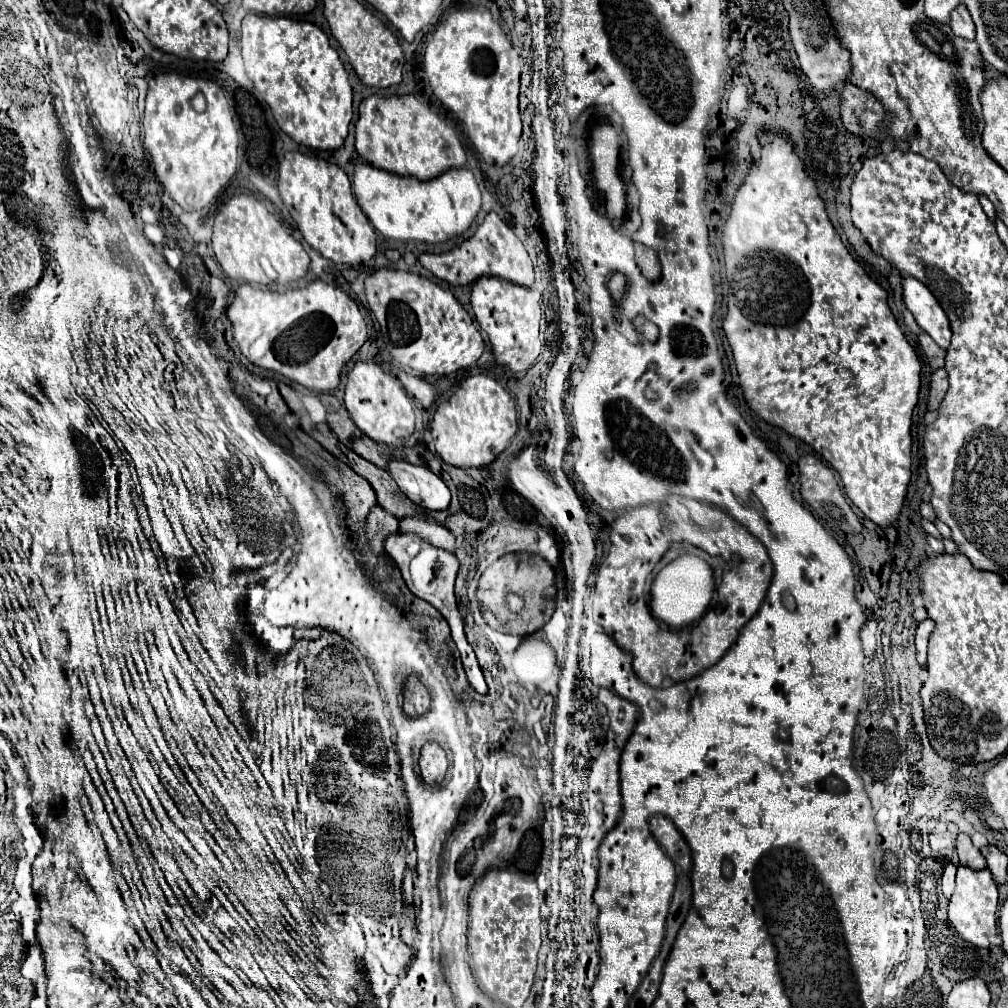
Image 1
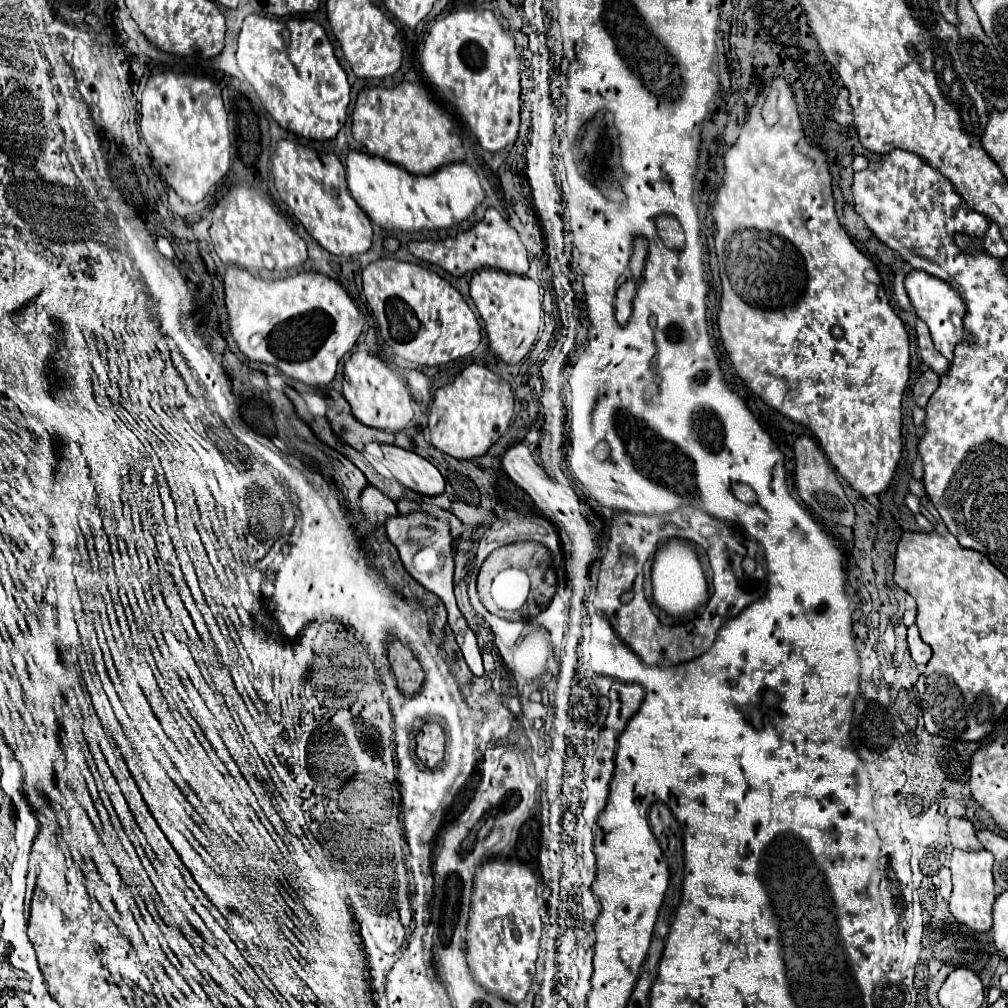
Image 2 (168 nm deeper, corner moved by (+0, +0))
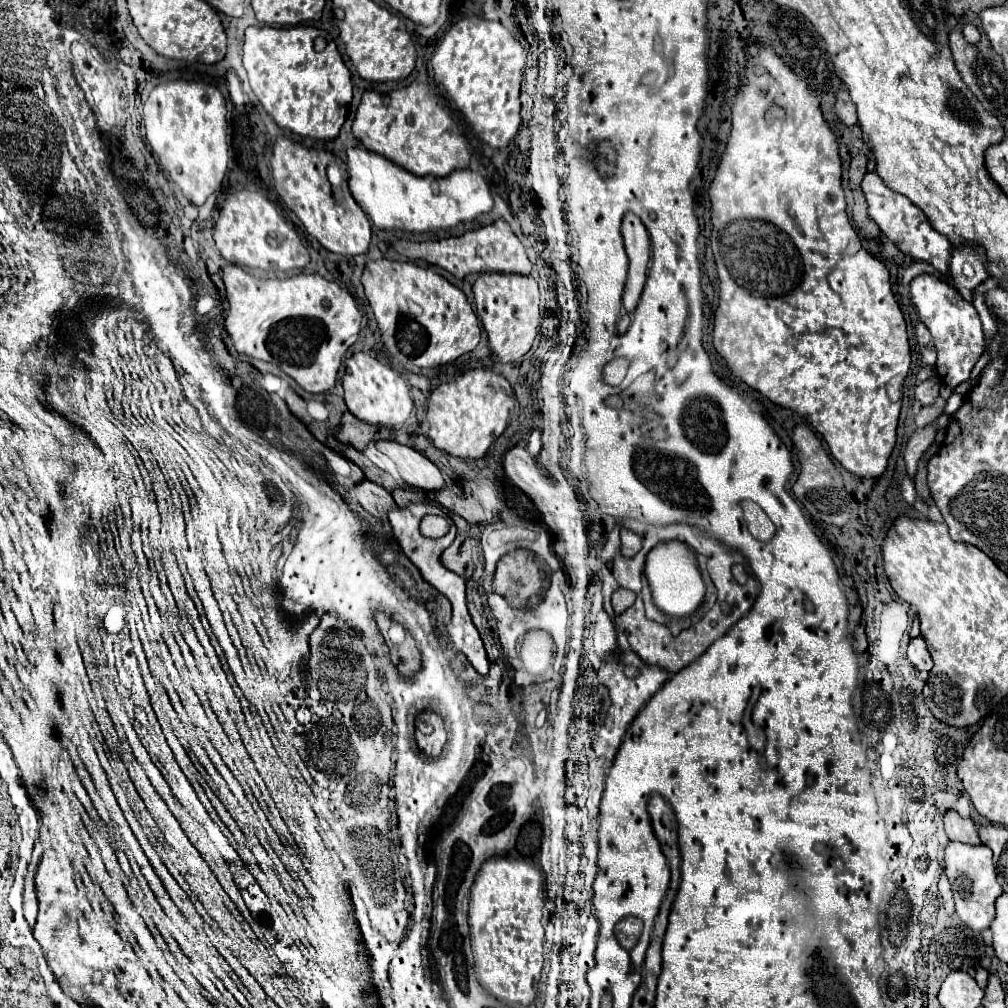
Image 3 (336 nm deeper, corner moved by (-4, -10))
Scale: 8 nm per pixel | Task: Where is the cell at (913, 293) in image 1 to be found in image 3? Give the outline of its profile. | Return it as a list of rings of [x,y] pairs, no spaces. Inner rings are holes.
[[[918,275],[910,283],[910,293],[912,293],[912,303],[918,309],[920,321],[932,333],[938,351],[938,363],[936,363],[938,375],[950,387],[960,385],[970,377],[972,367],[984,353],[984,331],[974,305],[966,301],[950,283],[942,281],[936,275]]]

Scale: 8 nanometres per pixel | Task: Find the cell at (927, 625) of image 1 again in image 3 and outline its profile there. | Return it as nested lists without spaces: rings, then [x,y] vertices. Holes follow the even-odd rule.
[[[916,637],[916,639],[910,641],[910,645],[908,645],[908,659],[922,673],[928,673],[932,669],[932,657],[930,657],[928,645],[926,645],[926,641],[922,637]]]

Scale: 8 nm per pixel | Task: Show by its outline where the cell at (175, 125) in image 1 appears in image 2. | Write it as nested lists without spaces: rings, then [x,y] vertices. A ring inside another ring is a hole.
[[[161,71],[144,87],[140,131],[170,187],[188,203],[200,203],[230,169],[230,133],[221,88],[208,77]]]

